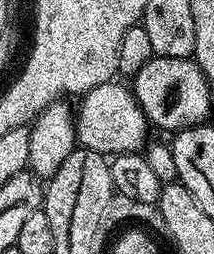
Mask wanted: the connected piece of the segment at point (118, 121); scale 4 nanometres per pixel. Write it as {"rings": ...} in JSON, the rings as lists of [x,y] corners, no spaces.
{"rings":[[[121,81],[105,82],[81,95],[79,106],[76,106],[76,142],[79,147],[94,150],[98,154],[113,156],[132,154],[143,149],[148,140],[146,114],[134,98],[134,91],[129,85],[121,86]]]}

